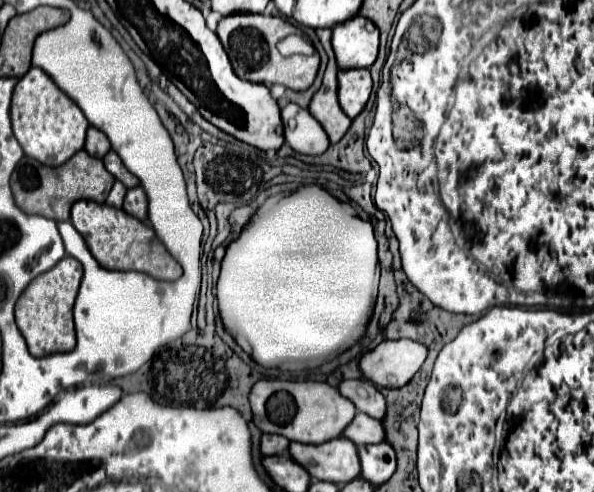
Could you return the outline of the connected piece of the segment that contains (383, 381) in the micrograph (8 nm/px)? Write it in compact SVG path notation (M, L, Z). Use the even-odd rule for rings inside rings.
M411 339L381 341L373 351L365 353L359 369L367 381L383 389L401 389L421 369L427 357L425 345Z

